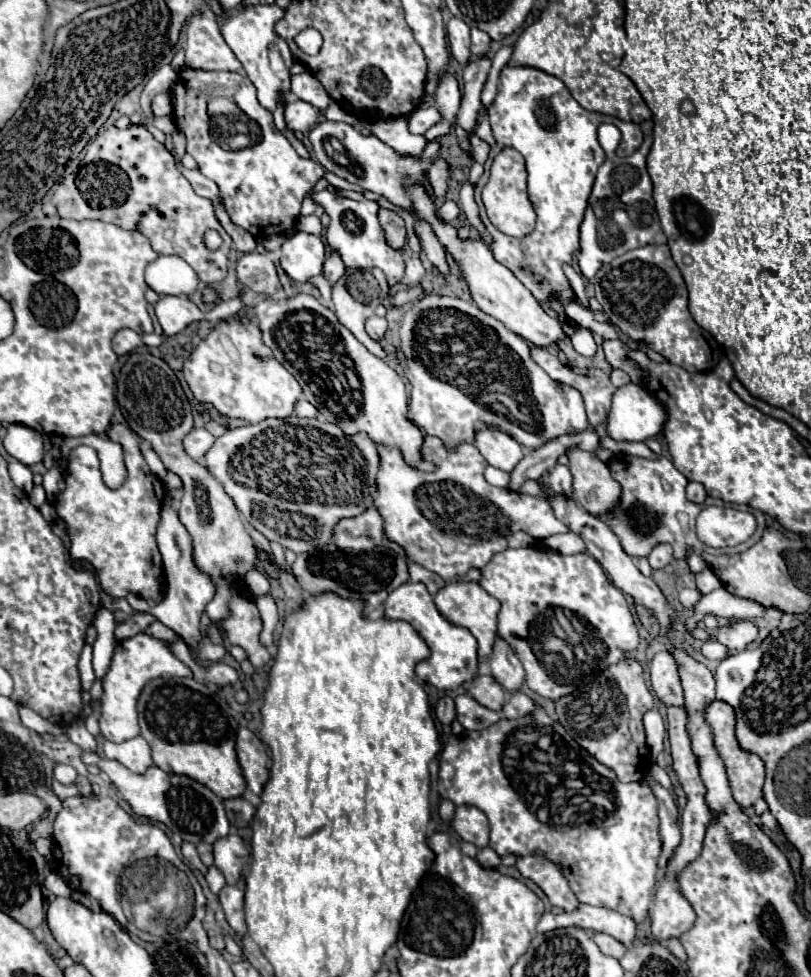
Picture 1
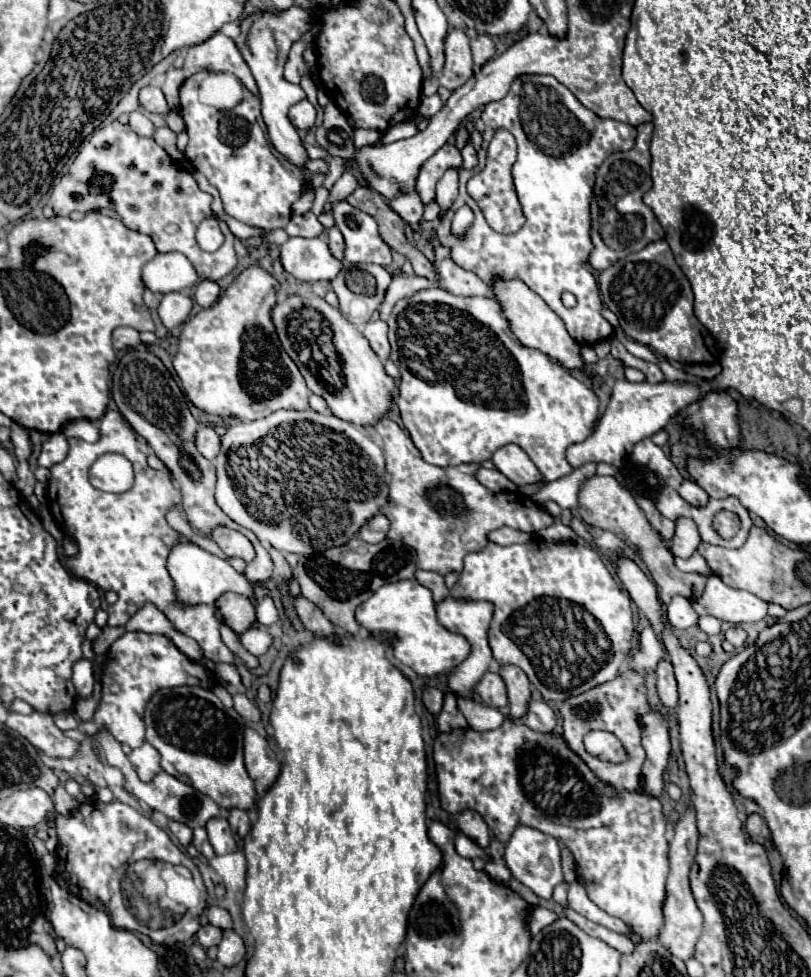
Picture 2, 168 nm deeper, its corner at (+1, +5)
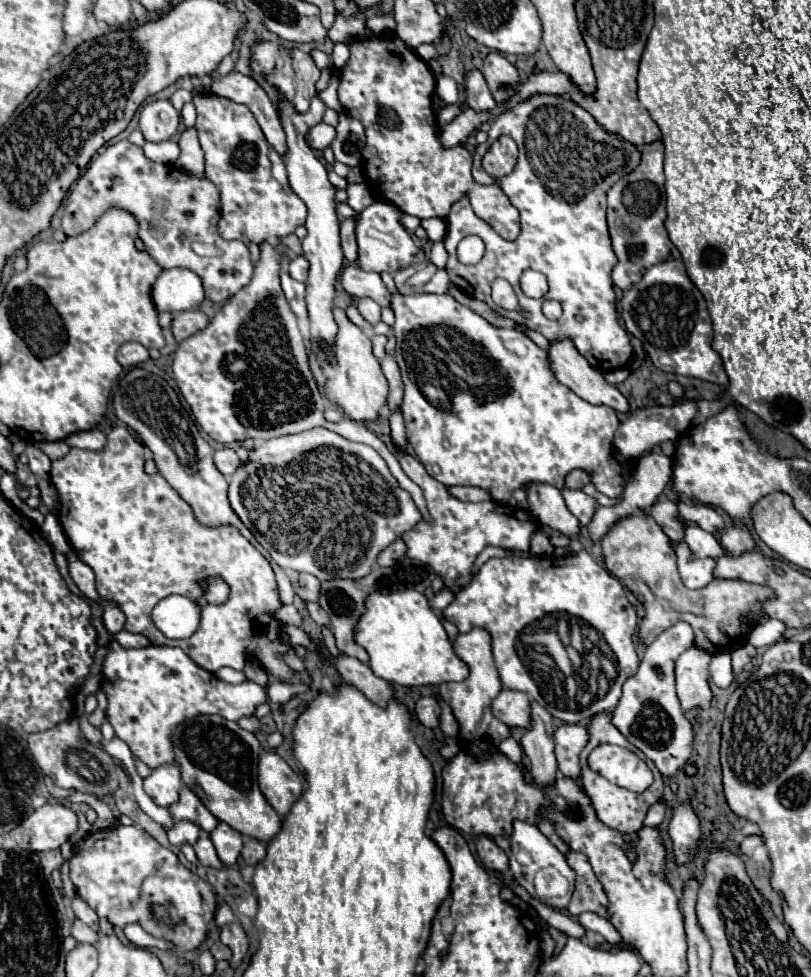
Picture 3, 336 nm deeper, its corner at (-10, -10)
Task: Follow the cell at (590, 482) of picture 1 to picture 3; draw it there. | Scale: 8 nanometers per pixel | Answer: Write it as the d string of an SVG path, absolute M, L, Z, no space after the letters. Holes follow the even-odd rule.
M631 514L617 520L611 530L601 540L605 566L611 574L615 574L645 606L645 618L639 628L639 636L643 642L651 644L659 632L667 626L685 620L695 630L695 644L705 648L711 654L735 650L745 644L749 626L741 622L743 612L761 612L761 602L771 598L773 592L767 586L750 584L743 580L719 580L713 578L711 586L703 590L689 590L679 578L677 572L677 556L669 536L659 528L659 524L647 514ZM647 584L649 586L647 586ZM653 590L653 592L651 592ZM667 602L669 608L663 606ZM681 610L681 612L677 612ZM691 612L691 614L687 614ZM697 614L697 616L695 616Z

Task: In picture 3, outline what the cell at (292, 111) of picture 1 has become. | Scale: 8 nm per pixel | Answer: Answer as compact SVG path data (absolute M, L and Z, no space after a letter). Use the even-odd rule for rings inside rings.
M319 122L315 124L309 132L307 132L307 144L311 148L317 148L317 150L323 150L327 148L335 138L335 128L325 124L325 122Z

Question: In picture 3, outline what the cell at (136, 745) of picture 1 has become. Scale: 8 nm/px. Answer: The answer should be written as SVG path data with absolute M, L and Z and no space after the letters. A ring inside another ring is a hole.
M163 764L151 770L151 774L143 780L145 792L153 798L157 806L167 808L177 802L181 788L181 772L175 764Z

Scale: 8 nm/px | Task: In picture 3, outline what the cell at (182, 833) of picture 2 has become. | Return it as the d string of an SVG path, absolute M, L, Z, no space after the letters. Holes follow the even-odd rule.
M175 822L173 828L167 832L169 842L173 846L183 846L183 844L195 844L195 840L199 838L199 828L191 822Z

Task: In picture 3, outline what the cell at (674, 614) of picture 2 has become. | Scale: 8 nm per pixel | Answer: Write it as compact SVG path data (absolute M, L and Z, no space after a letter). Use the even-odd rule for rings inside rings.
M677 622L647 646L635 676L623 684L623 696L613 710L613 724L635 744L649 760L655 762L661 776L671 778L687 762L693 746L693 728L683 716L675 694L675 660L695 644L695 634L687 622Z

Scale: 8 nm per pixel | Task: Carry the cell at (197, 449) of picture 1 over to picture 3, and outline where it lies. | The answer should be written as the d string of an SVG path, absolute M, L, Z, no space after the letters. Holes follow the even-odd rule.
M221 448L221 450L215 452L213 458L215 458L217 470L219 470L221 474L225 474L225 476L231 476L231 474L235 472L235 468L241 464L241 460L239 460L239 456L235 454L233 448Z

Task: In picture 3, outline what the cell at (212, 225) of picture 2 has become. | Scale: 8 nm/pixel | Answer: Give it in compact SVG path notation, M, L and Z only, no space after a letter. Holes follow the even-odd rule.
M205 92L193 96L193 104L197 108L195 130L205 152L205 178L221 192L223 216L219 220L219 234L225 240L261 244L269 238L285 238L297 226L305 224L307 206L303 200L271 176L269 144L251 110L245 104L235 104L233 100Z

